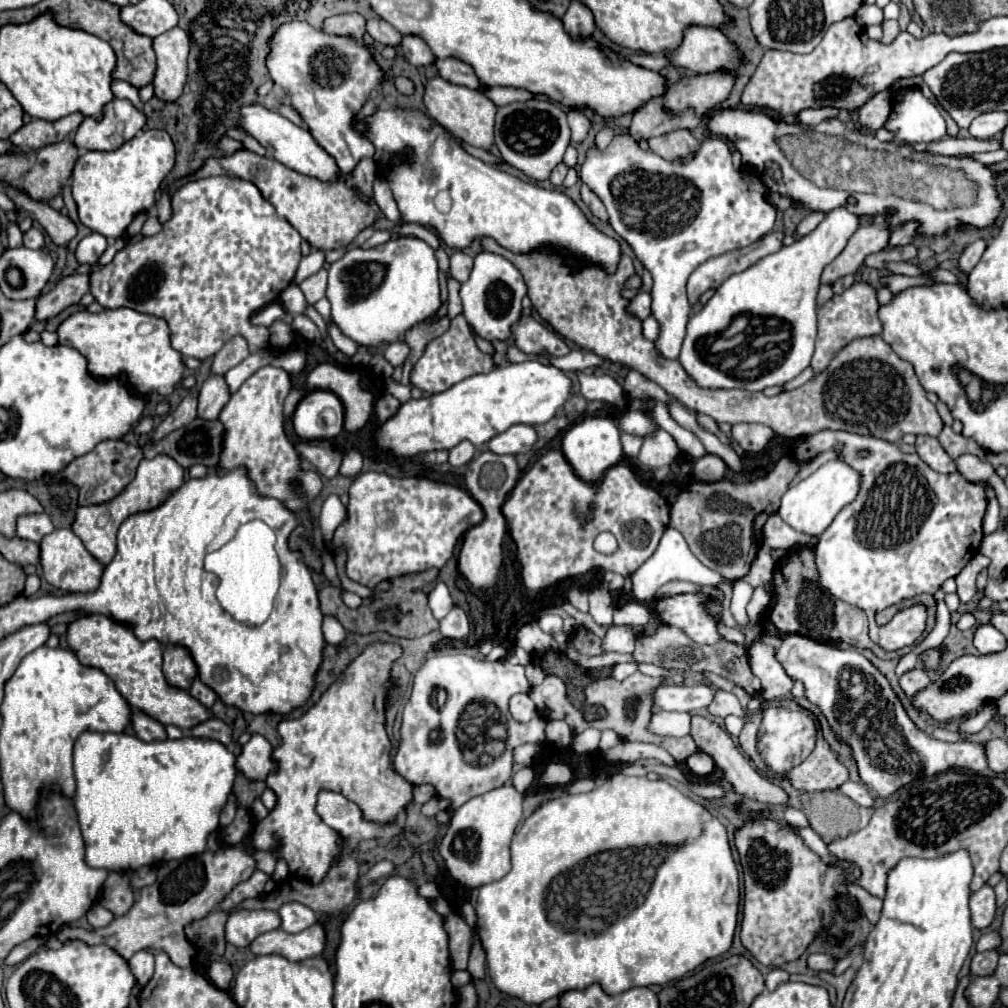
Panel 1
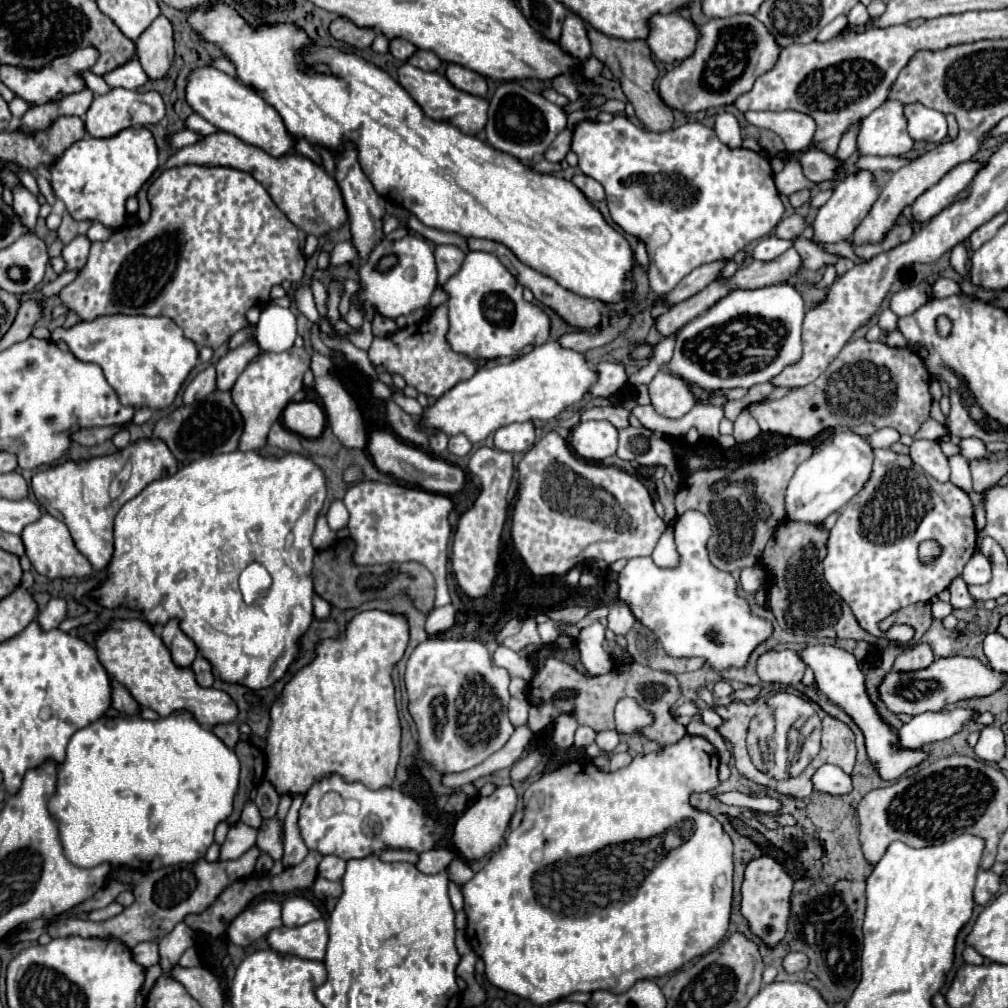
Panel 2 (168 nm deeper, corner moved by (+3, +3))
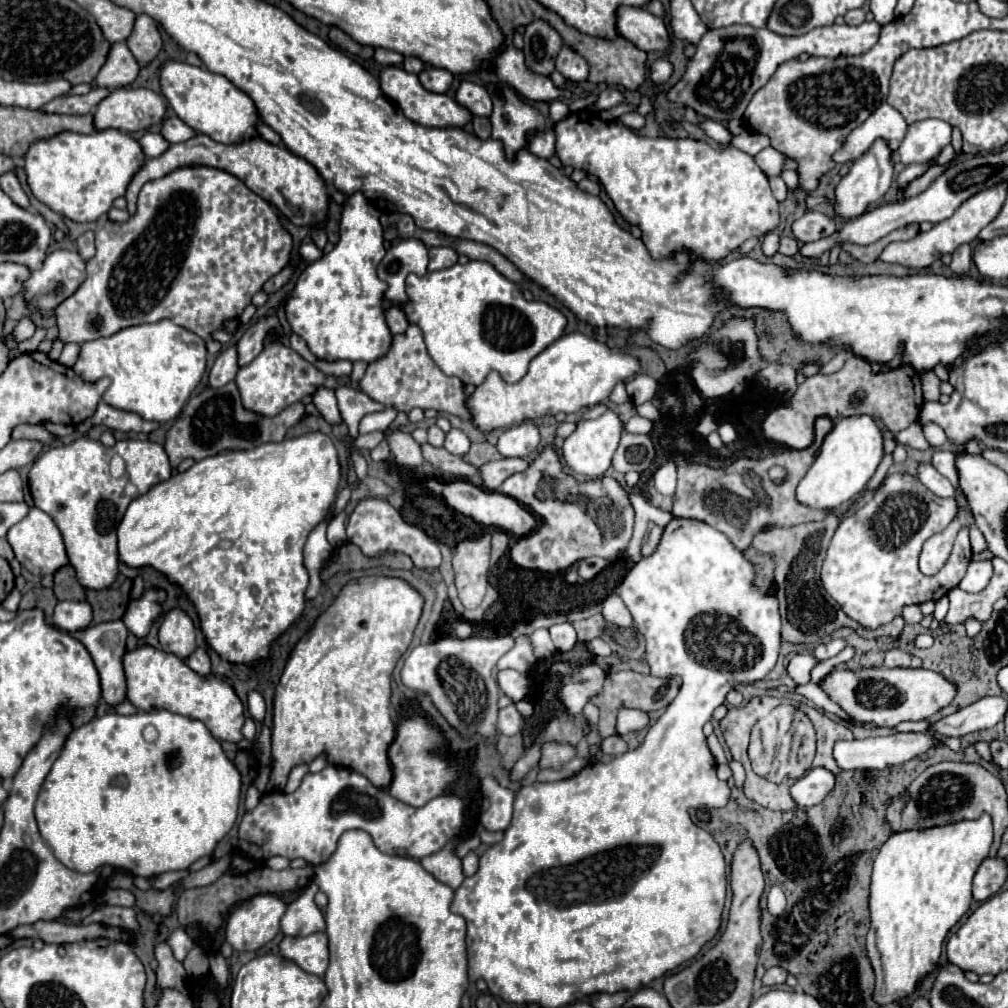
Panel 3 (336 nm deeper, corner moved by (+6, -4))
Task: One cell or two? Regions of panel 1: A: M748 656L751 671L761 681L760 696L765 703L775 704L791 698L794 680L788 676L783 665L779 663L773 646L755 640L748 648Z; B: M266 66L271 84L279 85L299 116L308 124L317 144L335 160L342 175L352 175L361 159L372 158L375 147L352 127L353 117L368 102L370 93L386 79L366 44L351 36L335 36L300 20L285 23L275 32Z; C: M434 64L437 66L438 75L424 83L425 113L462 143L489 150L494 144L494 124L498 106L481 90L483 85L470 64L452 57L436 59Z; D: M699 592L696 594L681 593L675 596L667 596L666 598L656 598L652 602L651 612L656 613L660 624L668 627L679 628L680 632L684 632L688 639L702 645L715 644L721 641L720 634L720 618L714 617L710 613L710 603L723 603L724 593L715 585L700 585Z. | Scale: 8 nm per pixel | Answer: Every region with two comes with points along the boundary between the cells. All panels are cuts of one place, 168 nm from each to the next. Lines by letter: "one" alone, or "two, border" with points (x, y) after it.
A: one
B: one
C: two, border (438, 75), (458, 85), (470, 89), (480, 89)
D: one

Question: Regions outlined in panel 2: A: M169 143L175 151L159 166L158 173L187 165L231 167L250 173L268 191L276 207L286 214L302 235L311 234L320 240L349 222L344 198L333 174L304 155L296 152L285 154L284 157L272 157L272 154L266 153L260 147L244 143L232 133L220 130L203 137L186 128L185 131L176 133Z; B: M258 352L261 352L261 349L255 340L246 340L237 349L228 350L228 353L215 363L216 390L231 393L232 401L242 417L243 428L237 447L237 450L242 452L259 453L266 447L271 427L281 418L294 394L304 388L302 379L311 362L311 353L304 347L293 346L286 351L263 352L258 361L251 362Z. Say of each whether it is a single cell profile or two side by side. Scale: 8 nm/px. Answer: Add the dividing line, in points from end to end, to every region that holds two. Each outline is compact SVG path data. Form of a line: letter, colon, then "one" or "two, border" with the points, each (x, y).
A: two, border (203, 137), (192, 144), (175, 149)
B: two, border (251, 363), (243, 369), (229, 392)

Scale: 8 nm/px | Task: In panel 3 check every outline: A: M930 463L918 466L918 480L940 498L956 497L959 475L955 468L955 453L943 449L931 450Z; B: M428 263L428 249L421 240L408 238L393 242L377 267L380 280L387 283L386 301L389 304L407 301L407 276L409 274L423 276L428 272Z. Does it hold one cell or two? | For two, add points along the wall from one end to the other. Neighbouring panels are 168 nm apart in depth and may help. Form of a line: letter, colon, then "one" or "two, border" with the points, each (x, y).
A: two, border (929, 463), (944, 475), (956, 490)
B: one

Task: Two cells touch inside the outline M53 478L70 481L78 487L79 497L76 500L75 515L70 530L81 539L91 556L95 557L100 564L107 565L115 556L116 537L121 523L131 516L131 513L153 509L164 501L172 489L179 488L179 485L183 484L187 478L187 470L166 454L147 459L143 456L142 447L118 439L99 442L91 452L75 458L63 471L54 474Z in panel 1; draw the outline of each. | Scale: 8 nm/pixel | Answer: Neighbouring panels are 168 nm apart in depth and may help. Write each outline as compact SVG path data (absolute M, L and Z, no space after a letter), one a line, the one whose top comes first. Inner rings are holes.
M122 439L103 440L88 454L75 458L63 471L54 474L53 478L70 481L78 487L78 505L101 504L125 489L135 477L137 465L143 457L142 447L139 445L129 444Z
M159 454L147 459L143 457L137 465L135 477L122 492L112 497L108 502L91 505L75 505L74 520L70 530L81 539L91 556L95 557L100 564L107 565L116 553L116 537L119 526L131 513L143 512L153 509L164 501L172 489L179 488L187 478L187 470L175 462L171 456Z

